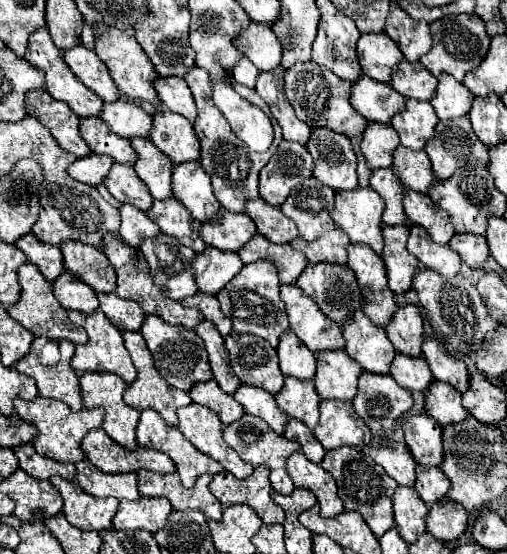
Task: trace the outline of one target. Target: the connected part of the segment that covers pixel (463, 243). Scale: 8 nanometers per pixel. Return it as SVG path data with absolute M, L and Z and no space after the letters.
M457 233L449 247L453 251L457 251L463 259L463 263L471 269L483 269L487 257L489 257L489 247L487 247L487 239L485 237L477 237L471 233Z

